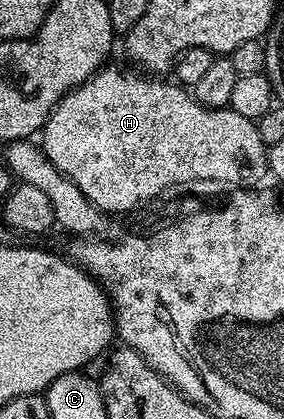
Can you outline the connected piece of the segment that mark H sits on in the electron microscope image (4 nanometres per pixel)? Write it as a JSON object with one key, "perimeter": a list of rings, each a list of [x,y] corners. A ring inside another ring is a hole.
{"perimeter":[[[110,68],[99,69],[89,81],[77,85],[50,112],[49,119],[40,130],[43,155],[103,214],[126,213],[160,196],[165,189],[174,189],[189,181],[231,185],[231,190],[237,191],[257,186],[261,182],[258,180],[267,176],[268,147],[260,139],[255,122],[244,119],[244,115],[236,115],[236,111],[229,107],[204,107],[183,86],[169,80],[155,79],[133,68]]]}

